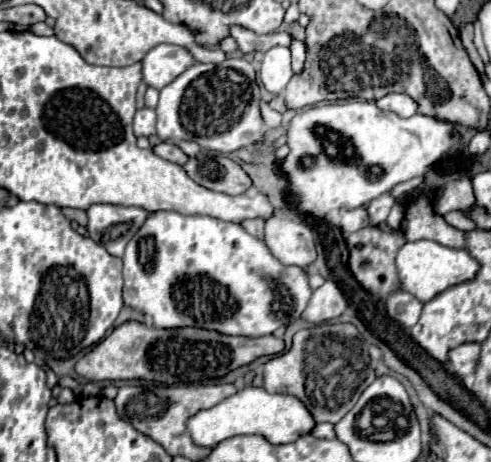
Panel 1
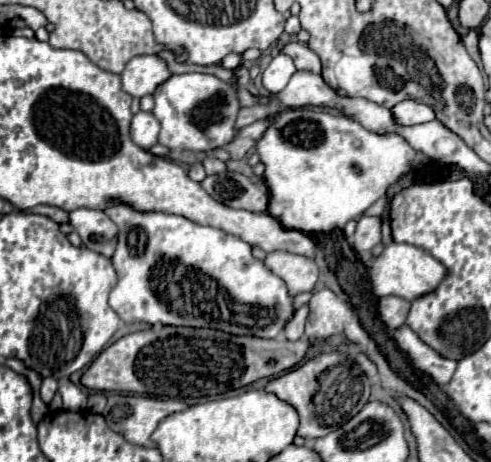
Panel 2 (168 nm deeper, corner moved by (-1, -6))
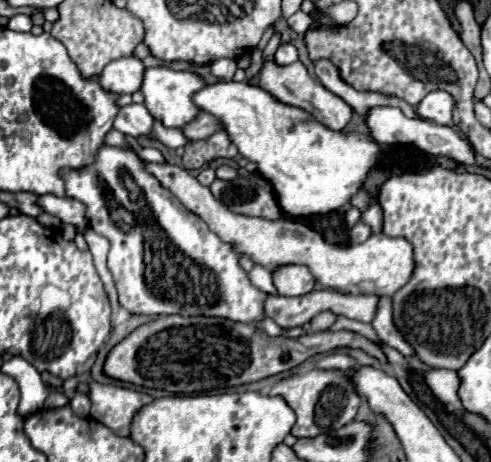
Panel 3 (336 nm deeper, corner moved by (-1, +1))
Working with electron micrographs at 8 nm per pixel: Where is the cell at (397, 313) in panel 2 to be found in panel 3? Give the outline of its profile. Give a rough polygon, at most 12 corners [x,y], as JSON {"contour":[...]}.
{"contour":[[314,290],[268,296],[266,314],[282,328],[302,326],[318,312],[370,322],[376,294]]}

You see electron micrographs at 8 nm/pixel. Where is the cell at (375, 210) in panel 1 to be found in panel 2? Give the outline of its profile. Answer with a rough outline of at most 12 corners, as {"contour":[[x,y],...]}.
{"contour":[[360,217],[354,233],[356,251],[380,243],[380,217]]}

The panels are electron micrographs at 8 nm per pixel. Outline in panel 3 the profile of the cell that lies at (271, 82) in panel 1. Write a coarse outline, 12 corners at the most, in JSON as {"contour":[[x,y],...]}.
{"contour":[[280,44],[274,54],[276,64],[288,66],[298,60],[292,44]]}

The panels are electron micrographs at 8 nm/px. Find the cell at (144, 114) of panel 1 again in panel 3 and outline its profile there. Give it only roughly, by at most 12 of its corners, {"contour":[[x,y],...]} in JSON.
{"contour":[[144,104],[120,108],[114,128],[132,138],[152,138],[154,118]]}

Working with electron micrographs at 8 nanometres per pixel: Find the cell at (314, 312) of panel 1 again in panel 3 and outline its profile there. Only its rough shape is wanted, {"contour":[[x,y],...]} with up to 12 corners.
{"contour":[[320,312],[310,320],[310,328],[330,330],[336,322],[336,314],[332,312]]}

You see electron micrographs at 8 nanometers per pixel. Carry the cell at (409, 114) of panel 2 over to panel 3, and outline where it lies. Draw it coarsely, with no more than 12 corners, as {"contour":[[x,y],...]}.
{"contour":[[430,92],[418,106],[420,118],[452,124],[452,96]]}

